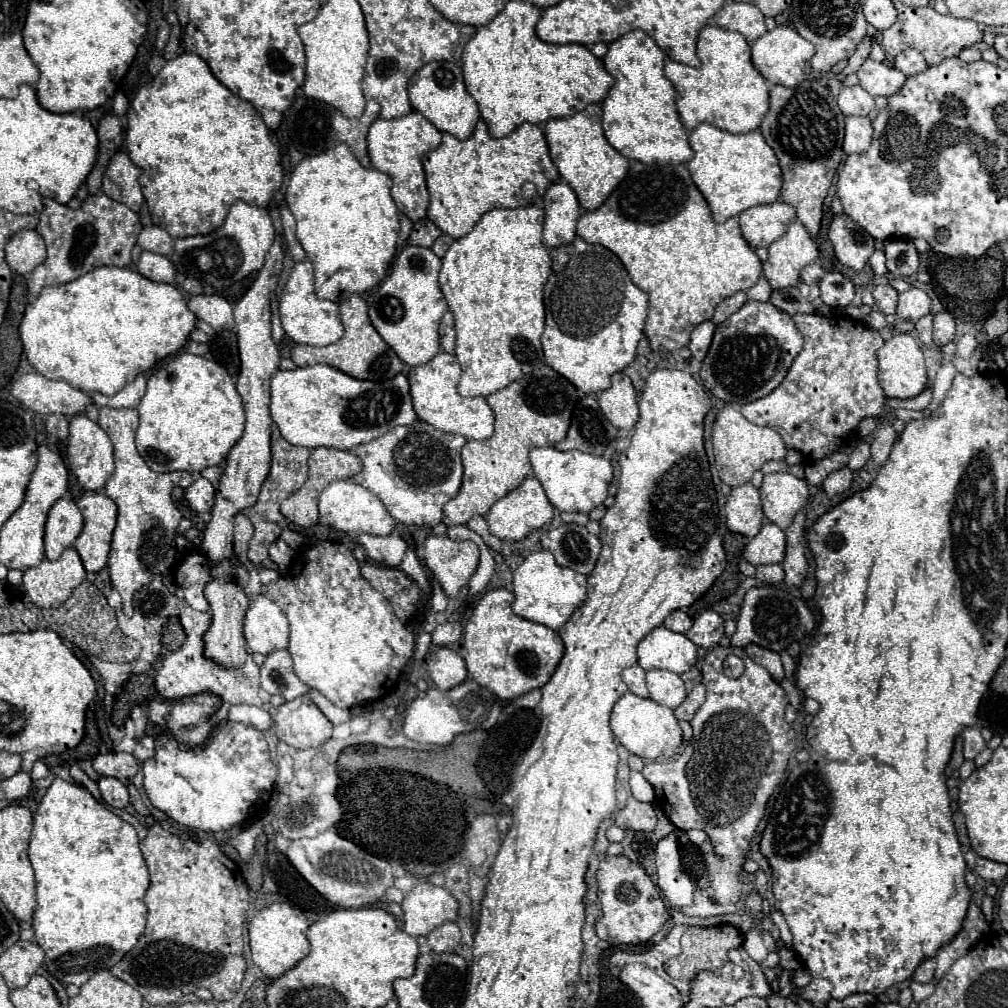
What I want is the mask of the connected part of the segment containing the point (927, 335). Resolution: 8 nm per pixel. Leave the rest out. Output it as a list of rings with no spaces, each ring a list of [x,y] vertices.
[[[924,314],[916,322],[916,332],[926,346],[932,346],[932,324],[934,324],[934,314]]]

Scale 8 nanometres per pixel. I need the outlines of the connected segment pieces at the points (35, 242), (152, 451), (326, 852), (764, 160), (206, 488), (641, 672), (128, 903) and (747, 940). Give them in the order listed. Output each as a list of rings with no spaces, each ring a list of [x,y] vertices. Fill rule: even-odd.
[[[18,230],[6,242],[4,254],[12,272],[28,274],[46,258],[46,246],[34,230]]]
[[[184,352],[150,374],[138,414],[138,454],[150,470],[160,474],[172,470],[200,472],[206,466],[222,464],[230,448],[242,436],[246,422],[240,396],[226,370],[214,360]]]
[[[334,828],[314,838],[292,840],[286,850],[286,858],[302,874],[302,878],[312,884],[316,892],[320,892],[336,906],[358,908],[364,904],[378,902],[384,896],[386,888],[390,888],[394,882],[392,868],[384,858],[360,850],[354,842],[340,838]]]
[[[702,122],[688,134],[688,142],[694,152],[692,160],[688,162],[688,170],[694,184],[706,198],[714,222],[724,222],[732,216],[738,216],[750,206],[772,204],[778,200],[782,186],[780,166],[772,148],[764,142],[758,130],[730,134],[708,122]]]
[[[203,477],[194,481],[192,486],[186,488],[186,500],[191,510],[196,512],[208,512],[212,508],[212,498],[214,498],[214,486],[204,480]]]
[[[632,664],[628,668],[622,670],[622,682],[628,686],[630,692],[638,694],[638,696],[648,696],[648,690],[646,690],[646,670],[640,668],[638,664]]]
[[[56,778],[34,814],[28,860],[36,876],[36,908],[30,926],[46,952],[48,972],[62,984],[82,986],[96,972],[110,970],[136,944],[146,924],[142,896],[148,888],[148,870],[138,850],[136,830],[96,802],[84,786]]]
[[[750,930],[750,932],[746,932],[744,934],[744,942],[742,942],[742,946],[746,948],[746,952],[754,958],[754,960],[764,960],[766,958],[766,946],[764,946],[764,942],[762,942],[762,936],[756,932],[756,930]]]

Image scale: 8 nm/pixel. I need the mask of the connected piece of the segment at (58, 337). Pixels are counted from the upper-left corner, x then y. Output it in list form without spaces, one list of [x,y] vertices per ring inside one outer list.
[[[100,266],[62,286],[42,288],[40,296],[26,306],[18,332],[28,362],[38,374],[50,380],[66,380],[82,392],[114,396],[132,382],[136,374],[144,372],[166,354],[176,352],[194,330],[194,320],[194,314],[174,286],[152,282],[128,268]]]

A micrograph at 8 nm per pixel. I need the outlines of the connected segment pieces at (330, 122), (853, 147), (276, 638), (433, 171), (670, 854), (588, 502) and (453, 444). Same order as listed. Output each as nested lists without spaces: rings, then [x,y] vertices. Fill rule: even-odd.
[[[300,94],[294,98],[290,108],[286,110],[284,124],[288,126],[288,134],[292,138],[294,148],[300,150],[304,156],[324,154],[326,150],[332,150],[338,142],[346,142],[346,146],[350,146],[350,152],[358,158],[358,162],[362,166],[370,168],[370,158],[366,152],[366,132],[368,132],[370,124],[378,118],[378,112],[380,112],[380,106],[374,100],[368,100],[362,116],[348,120],[334,106],[330,106],[326,102],[318,102],[314,98],[306,98],[304,94]]]
[[[846,116],[846,136],[844,136],[844,152],[860,154],[870,148],[872,126],[868,116]]]
[[[234,566],[240,582],[250,596],[250,608],[244,616],[244,636],[250,652],[268,654],[274,648],[284,648],[288,642],[288,618],[286,614],[262,594],[256,578],[250,578],[246,568]]]
[[[484,120],[476,122],[470,138],[458,140],[442,134],[440,146],[424,156],[426,186],[430,192],[428,218],[446,234],[460,238],[468,234],[482,214],[494,208],[520,208],[544,194],[544,188],[558,178],[558,170],[550,160],[548,144],[536,124],[524,122],[502,138],[490,138]],[[532,184],[534,192],[522,196],[522,186]]]
[[[674,832],[664,836],[656,844],[656,872],[658,886],[662,888],[670,906],[682,908],[692,904],[696,884],[686,876],[681,862],[678,838]]]
[[[536,446],[530,450],[530,464],[534,476],[540,480],[550,504],[558,510],[588,514],[608,496],[608,486],[614,480],[612,464],[604,456],[586,454],[580,450],[556,450],[552,446]]]
[[[422,420],[410,426],[396,426],[390,434],[382,434],[350,450],[362,462],[362,470],[350,480],[378,496],[396,522],[406,526],[436,526],[442,520],[442,506],[460,488],[460,448],[464,442],[464,436],[442,432]]]

